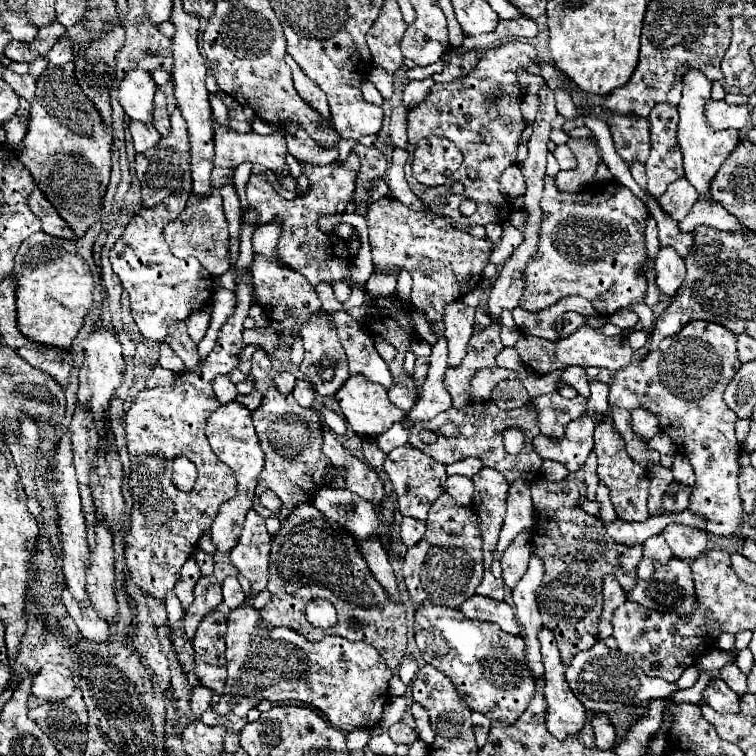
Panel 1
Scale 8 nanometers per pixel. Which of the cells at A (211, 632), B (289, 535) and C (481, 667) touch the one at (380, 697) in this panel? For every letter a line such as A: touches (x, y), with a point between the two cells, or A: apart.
A: touches (225, 664)
B: touches (328, 635)
C: apart

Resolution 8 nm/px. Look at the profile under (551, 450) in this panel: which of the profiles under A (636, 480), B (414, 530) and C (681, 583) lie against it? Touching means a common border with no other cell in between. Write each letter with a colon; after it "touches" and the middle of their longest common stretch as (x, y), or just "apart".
A: touches (592, 436)
B: apart
C: apart

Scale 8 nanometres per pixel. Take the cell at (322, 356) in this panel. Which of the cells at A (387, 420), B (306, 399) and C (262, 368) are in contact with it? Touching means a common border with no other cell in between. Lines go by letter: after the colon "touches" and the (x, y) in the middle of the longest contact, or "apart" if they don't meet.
A: touches (342, 385)
B: touches (309, 383)
C: apart

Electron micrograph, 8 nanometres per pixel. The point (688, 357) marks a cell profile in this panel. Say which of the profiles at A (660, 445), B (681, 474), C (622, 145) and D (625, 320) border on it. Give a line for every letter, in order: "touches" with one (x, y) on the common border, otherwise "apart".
A: touches (671, 439)
B: touches (690, 466)
C: apart
D: apart

